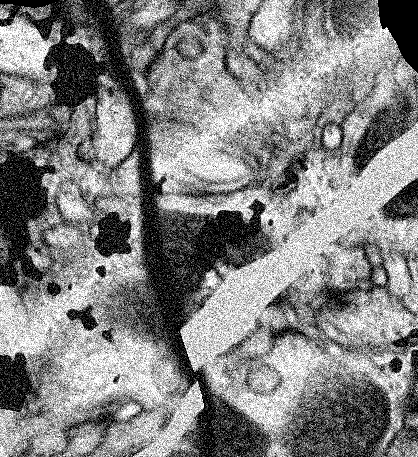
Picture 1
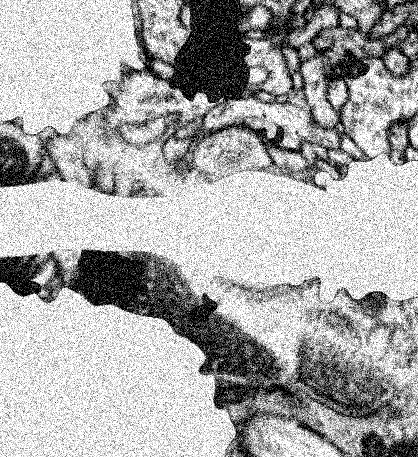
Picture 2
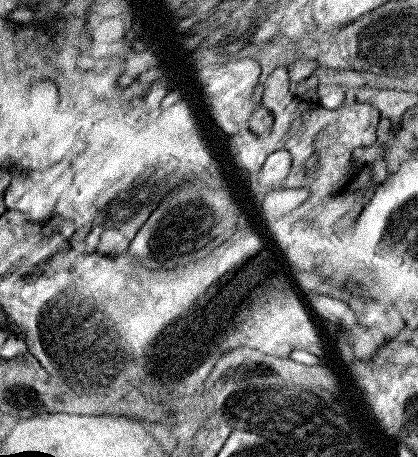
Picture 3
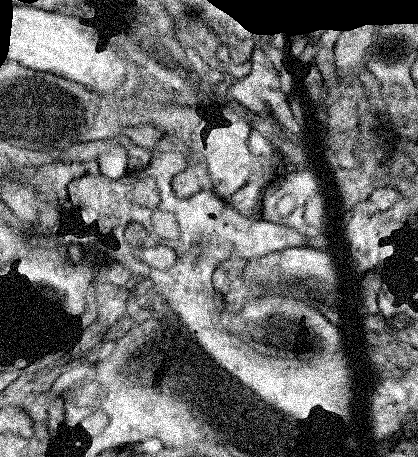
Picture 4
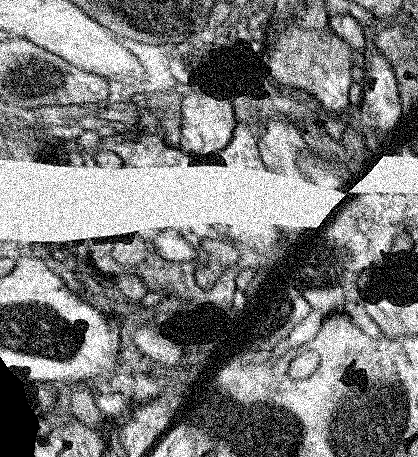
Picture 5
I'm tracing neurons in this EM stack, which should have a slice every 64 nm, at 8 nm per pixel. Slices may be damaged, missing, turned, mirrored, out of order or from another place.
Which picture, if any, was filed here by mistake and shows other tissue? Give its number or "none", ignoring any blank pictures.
none

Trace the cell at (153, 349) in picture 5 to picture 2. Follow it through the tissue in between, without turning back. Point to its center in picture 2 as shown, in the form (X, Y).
(67, 153)

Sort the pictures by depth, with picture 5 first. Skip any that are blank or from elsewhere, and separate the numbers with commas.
5, 1, 3, 4, 2

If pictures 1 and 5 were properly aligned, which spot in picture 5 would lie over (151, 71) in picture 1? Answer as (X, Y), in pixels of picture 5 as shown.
(268, 37)

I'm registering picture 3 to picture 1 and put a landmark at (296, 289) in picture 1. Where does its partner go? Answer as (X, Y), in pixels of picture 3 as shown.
(84, 215)

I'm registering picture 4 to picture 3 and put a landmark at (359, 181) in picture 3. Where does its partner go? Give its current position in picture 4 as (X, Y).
(95, 258)

